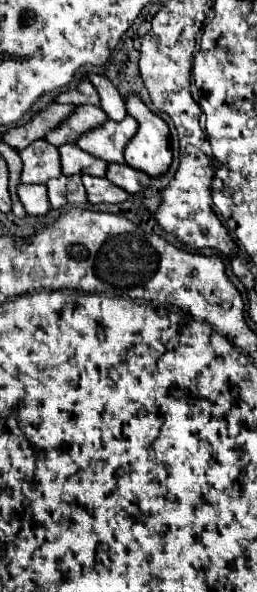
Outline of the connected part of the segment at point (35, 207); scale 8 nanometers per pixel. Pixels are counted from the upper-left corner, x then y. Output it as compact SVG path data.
M19 184L17 192L19 192L19 198L29 216L45 216L49 212L45 184Z

